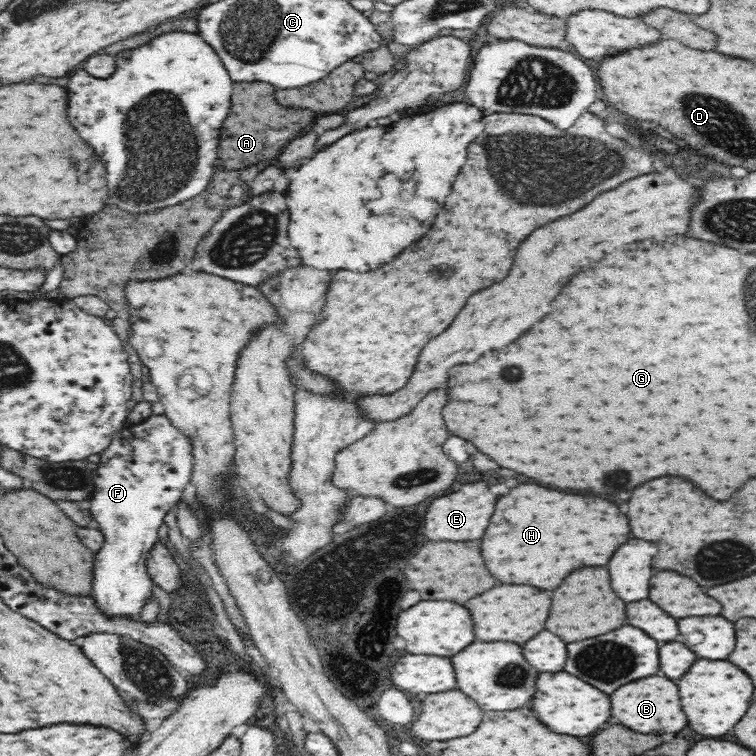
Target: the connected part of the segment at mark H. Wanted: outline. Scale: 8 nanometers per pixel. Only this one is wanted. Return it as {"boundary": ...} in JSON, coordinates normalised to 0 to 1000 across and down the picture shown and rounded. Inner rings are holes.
{"boundary":[[[709,640],[677,646],[656,664],[648,696],[638,709],[643,751],[667,772],[701,772],[717,780],[735,780],[762,751],[799,749],[815,725],[833,712],[831,685],[815,669],[827,663],[813,655],[803,660],[807,664],[788,656],[746,656]]]}

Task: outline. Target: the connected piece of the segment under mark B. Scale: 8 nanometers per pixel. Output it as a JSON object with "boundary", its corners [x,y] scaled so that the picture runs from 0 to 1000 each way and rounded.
{"boundary":[[[857,894],[844,902],[831,902],[828,907],[815,910],[807,918],[810,934],[810,952],[823,958],[847,971],[881,971],[881,968],[899,968],[907,960],[907,950],[899,934],[897,910],[889,899],[878,894]]]}

